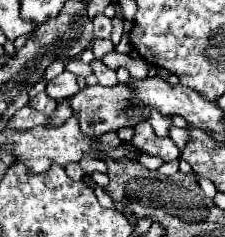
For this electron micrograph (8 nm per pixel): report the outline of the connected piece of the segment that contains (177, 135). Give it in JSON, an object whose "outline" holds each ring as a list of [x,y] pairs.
{"outline":[[[175,126],[171,128],[171,140],[177,144],[179,150],[183,150],[183,148],[187,146],[187,142],[189,142],[189,140],[187,140],[187,138],[189,138],[187,134],[189,134],[187,128],[183,128],[183,130],[181,130],[181,128],[175,128]]]}

